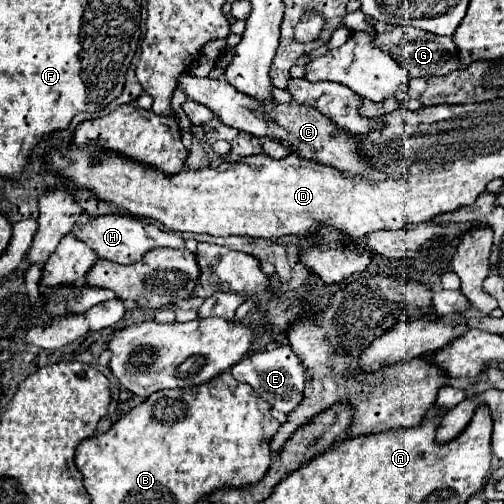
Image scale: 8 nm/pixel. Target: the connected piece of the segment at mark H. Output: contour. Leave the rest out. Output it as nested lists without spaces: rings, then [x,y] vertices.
[[[126,214],[92,218],[86,226],[76,228],[74,234],[86,246],[90,246],[100,258],[112,260],[112,262],[118,262],[118,264],[136,264],[144,258],[144,254],[148,250],[154,250],[154,248],[184,248],[184,240],[178,234],[160,230],[152,222],[146,222],[146,220],[134,218],[134,216],[126,216]]]

